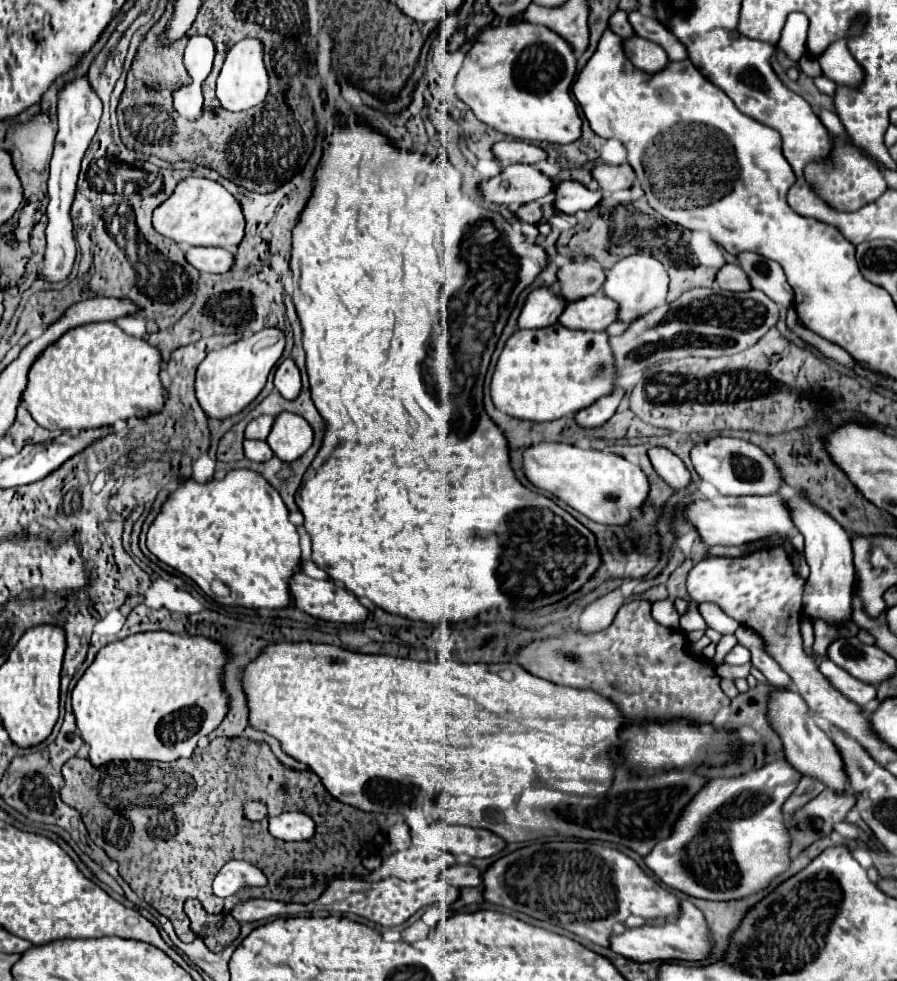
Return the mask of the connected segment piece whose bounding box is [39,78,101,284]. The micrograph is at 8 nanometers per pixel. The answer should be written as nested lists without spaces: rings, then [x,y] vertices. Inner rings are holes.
[[[77,78],[71,84],[67,84],[59,92],[59,132],[55,142],[55,152],[51,160],[51,176],[49,176],[49,206],[47,206],[47,246],[43,264],[39,268],[39,280],[47,284],[57,284],[69,278],[75,258],[77,258],[77,242],[73,234],[73,220],[71,220],[71,206],[77,192],[77,178],[81,170],[81,160],[97,132],[97,124],[101,118],[101,100],[91,90],[87,78]]]

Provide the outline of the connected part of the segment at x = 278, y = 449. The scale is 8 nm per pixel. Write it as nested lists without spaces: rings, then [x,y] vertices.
[[[283,412],[275,418],[267,444],[279,460],[293,462],[299,460],[313,444],[313,430],[305,418]]]

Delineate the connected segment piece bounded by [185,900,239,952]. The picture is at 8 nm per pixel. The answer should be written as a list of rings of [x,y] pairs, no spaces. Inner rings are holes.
[[[187,900],[185,914],[191,920],[191,930],[205,940],[211,952],[221,952],[239,936],[239,922],[231,914],[207,914],[199,900]]]

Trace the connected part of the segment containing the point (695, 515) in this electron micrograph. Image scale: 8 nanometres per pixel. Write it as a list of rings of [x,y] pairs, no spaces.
[[[779,492],[771,496],[719,496],[713,500],[697,500],[687,508],[687,520],[699,530],[707,546],[743,546],[771,536],[793,538],[797,534],[787,498]]]

